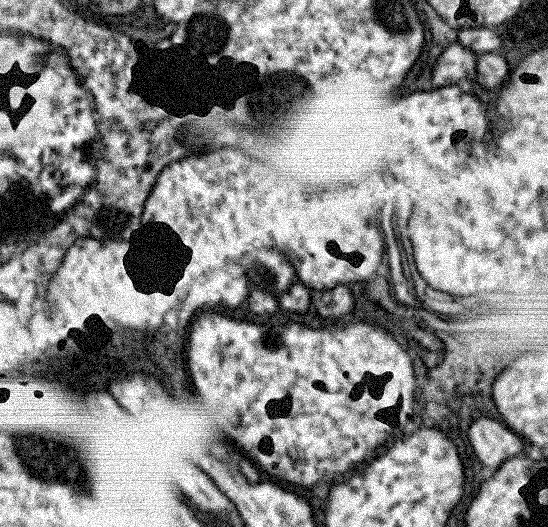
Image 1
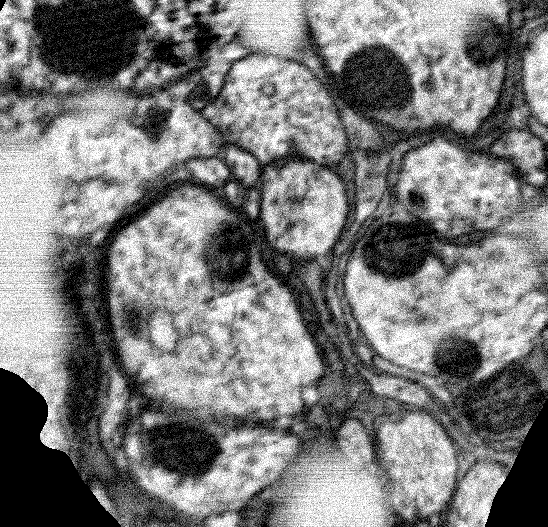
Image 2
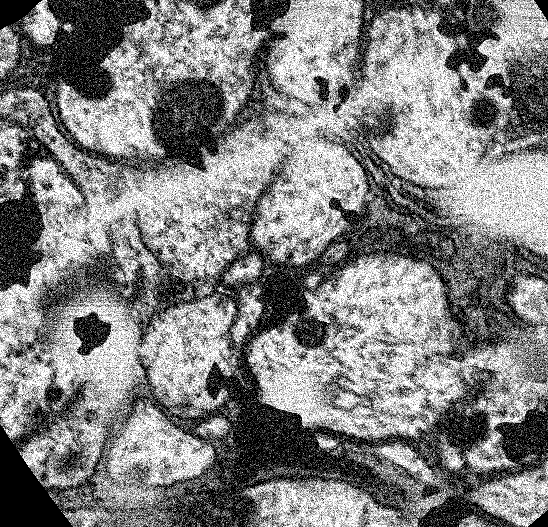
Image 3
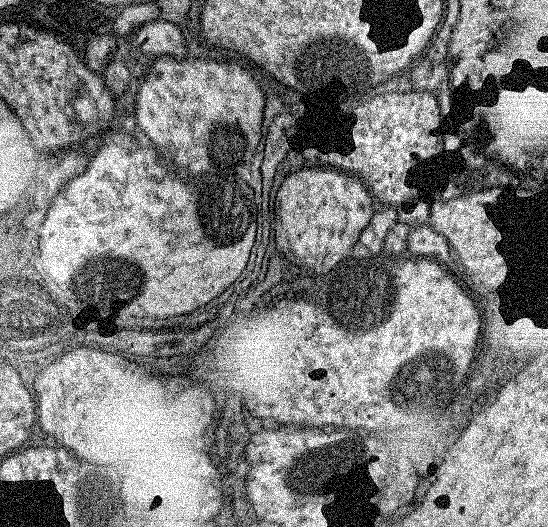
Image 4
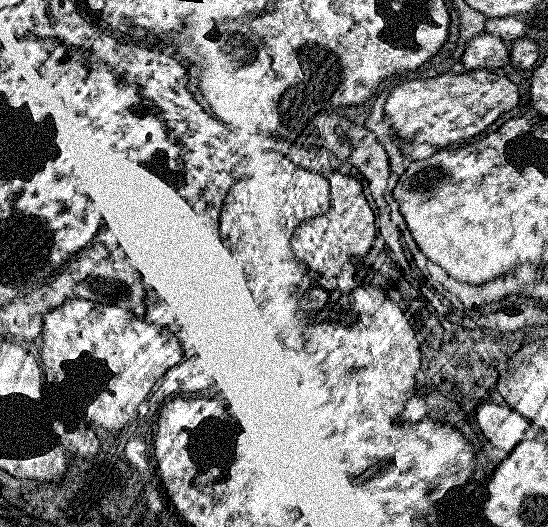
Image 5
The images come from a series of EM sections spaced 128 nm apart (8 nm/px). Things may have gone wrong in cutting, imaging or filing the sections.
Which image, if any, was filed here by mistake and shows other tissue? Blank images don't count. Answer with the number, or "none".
none

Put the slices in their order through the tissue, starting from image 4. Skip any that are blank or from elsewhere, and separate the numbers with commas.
4, 2, 3, 5, 1

